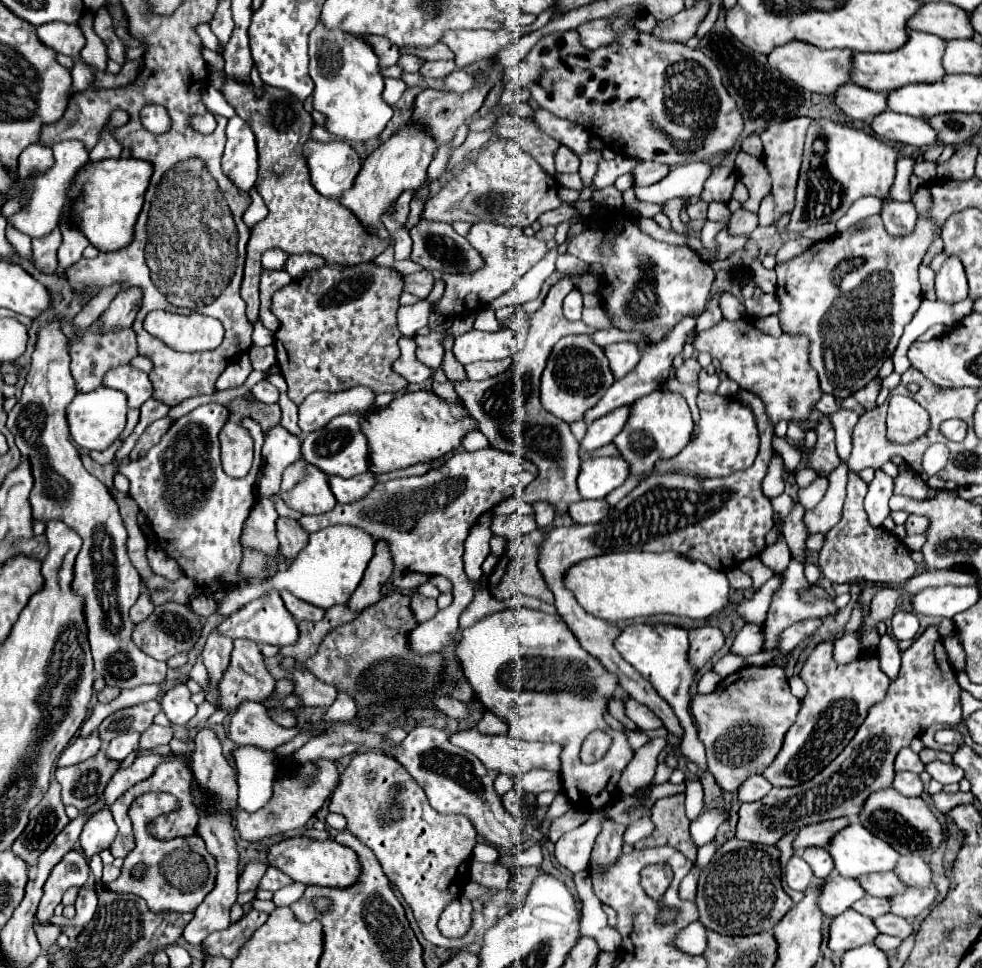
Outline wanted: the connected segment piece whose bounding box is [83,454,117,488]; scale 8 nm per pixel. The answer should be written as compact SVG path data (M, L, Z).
M83 454L83 466L87 468L89 474L93 474L97 480L101 480L107 488L113 486L113 474L117 472L117 466L113 466L113 464L105 464L105 466L101 466L101 464L93 462L87 454Z

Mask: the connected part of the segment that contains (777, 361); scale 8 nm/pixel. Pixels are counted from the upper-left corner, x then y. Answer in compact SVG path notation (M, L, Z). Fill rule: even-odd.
M749 316L737 322L729 322L723 318L715 328L697 332L695 338L695 350L707 352L715 360L719 360L721 370L727 372L731 380L739 382L747 392L755 388L755 394L763 400L773 424L779 420L807 420L823 394L819 388L817 372L809 366L807 346L807 338L795 340L787 334L783 334L781 338L761 334L753 326L753 318Z

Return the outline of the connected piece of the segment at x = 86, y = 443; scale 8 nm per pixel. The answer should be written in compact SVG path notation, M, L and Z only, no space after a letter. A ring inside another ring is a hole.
M101 386L87 394L77 394L67 408L71 438L85 450L107 450L123 432L127 420L127 396L121 390Z

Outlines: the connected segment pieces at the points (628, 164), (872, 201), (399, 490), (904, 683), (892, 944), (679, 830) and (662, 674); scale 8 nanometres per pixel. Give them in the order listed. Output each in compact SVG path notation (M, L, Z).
M617 154L615 160L605 160L605 158L601 158L601 160L599 160L597 174L595 174L595 180L593 180L593 186L591 186L589 190L583 190L583 192L581 192L581 198L591 198L591 192L593 192L595 188L611 186L611 184L615 182L615 178L619 178L619 176L625 174L625 172L631 172L635 164L637 164L637 160L625 158L625 156L621 156L621 154Z
M867 196L867 198L857 200L857 202L849 208L849 212L847 212L843 218L837 220L837 230L839 230L839 232L845 232L845 230L849 230L849 226L851 226L851 228L857 226L857 224L859 224L861 220L865 220L867 216L881 214L881 210L883 210L881 204L883 204L883 200L877 198L877 196Z
M495 448L457 452L447 462L423 476L379 482L361 500L351 504L337 504L331 512L325 514L303 516L299 522L309 534L337 524L361 528L375 540L389 544L393 566L397 570L421 572L429 576L441 574L453 582L455 590L451 606L441 610L429 622L419 624L419 628L411 634L413 650L417 650L417 654L429 654L435 650L445 650L449 646L453 634L457 632L461 612L471 604L475 592L479 588L485 588L481 578L473 582L463 570L463 542L467 540L471 526L481 514L489 512L501 500L519 494L535 478L537 466L513 454L505 454Z
M927 626L927 630L901 654L897 680L891 682L885 700L869 710L853 742L809 782L793 788L773 788L765 798L741 804L735 836L749 842L777 844L779 838L791 830L841 816L857 816L869 794L891 788L895 778L893 758L901 748L909 746L915 736L921 736L933 724L961 724L961 692L963 688L949 664L937 626Z
M879 934L879 938L875 940L875 946L879 946L881 950L885 950L885 952L891 952L891 950L895 950L897 946L901 946L901 938L895 938L895 936L885 936L885 934Z
M685 794L667 796L655 802L653 806L653 824L655 830L645 840L637 842L635 848L643 850L649 846L677 846L691 862L697 858L697 846L689 836L689 818L685 816Z
M631 624L623 628L621 638L617 638L617 650L621 656L657 690L657 694L667 700L675 714L679 716L681 724L685 726L685 736L681 740L681 756L699 766L699 770L707 772L707 758L705 746L697 738L697 730L693 726L689 714L689 688L695 680L697 668L689 662L689 636L687 630L677 626L663 626L663 624Z

